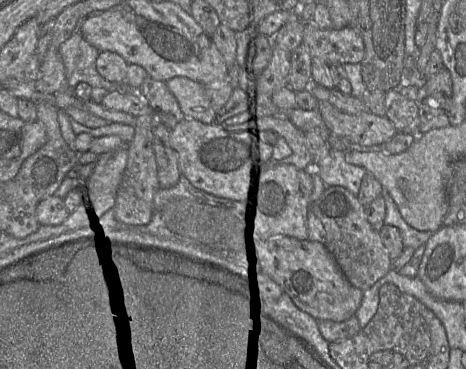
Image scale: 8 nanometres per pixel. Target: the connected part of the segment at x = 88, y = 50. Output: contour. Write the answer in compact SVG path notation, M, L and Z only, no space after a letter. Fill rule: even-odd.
M79 30L60 45L59 52L67 82L72 89L78 83L85 82L92 88L103 88L107 92L117 90L118 84L107 81L97 72L96 60L100 52L84 39Z

